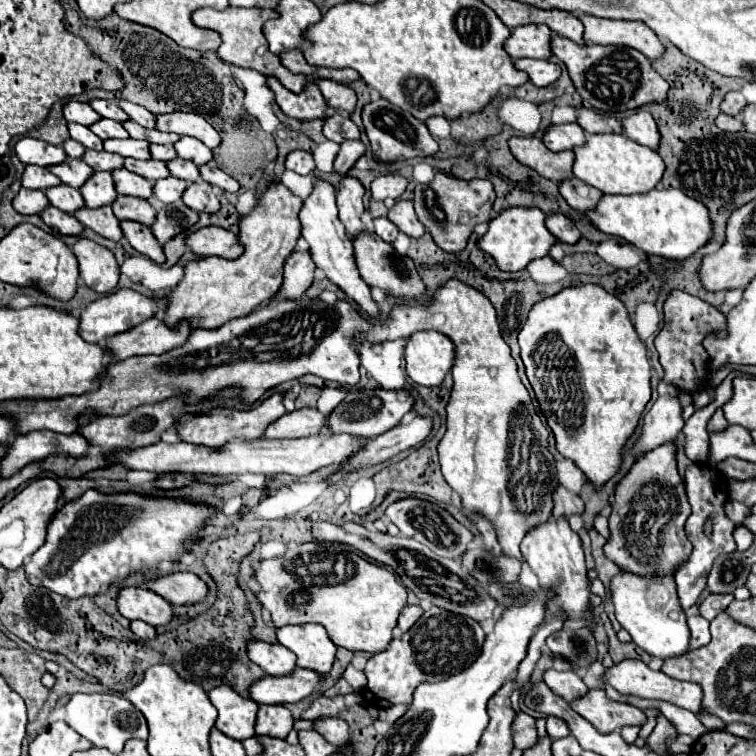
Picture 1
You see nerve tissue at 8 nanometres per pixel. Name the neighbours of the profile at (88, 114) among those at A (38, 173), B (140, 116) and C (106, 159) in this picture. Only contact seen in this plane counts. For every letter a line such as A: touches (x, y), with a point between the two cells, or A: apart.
A: apart
B: apart
C: apart

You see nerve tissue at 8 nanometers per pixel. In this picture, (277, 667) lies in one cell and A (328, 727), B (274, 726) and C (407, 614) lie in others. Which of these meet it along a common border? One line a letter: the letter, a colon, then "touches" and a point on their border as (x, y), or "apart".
A: apart
B: apart
C: apart

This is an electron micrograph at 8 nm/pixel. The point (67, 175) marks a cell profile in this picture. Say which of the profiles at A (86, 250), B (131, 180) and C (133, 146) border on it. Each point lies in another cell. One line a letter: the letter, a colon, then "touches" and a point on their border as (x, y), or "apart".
A: apart
B: apart
C: apart

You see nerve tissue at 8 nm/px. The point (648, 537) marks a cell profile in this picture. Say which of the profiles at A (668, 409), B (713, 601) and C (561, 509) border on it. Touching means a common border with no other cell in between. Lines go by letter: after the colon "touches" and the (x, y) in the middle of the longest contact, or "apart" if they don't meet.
A: touches (657, 447)
B: apart
C: apart

